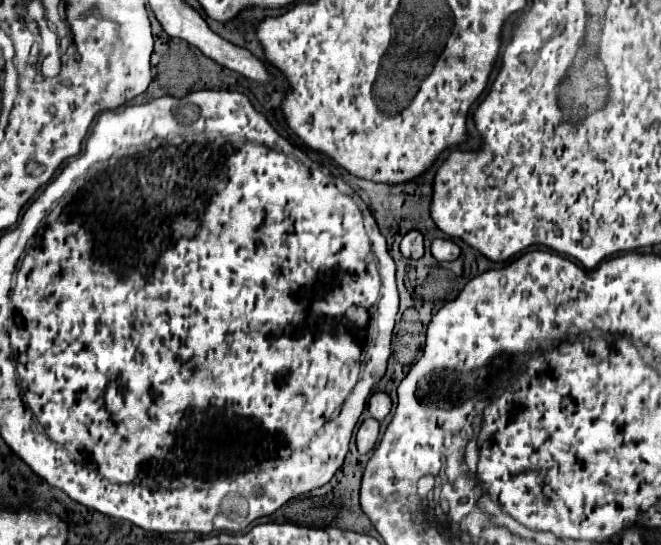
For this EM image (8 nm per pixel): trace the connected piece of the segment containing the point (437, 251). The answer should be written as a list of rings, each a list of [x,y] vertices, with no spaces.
[[[436,238],[430,246],[430,252],[436,260],[456,260],[460,256],[460,246],[452,238]]]

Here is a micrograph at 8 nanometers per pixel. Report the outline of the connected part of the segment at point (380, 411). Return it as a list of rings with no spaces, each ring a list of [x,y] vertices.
[[[374,392],[372,394],[372,398],[368,402],[368,412],[372,418],[384,420],[390,414],[390,408],[392,408],[392,400],[386,392]]]

